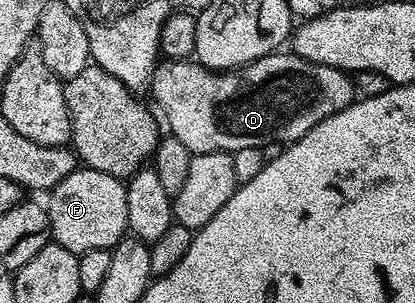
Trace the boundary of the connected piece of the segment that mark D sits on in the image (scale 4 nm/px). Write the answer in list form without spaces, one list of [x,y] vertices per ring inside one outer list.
[[[292,51],[268,53],[267,56],[235,70],[216,71],[193,59],[164,60],[153,71],[149,89],[165,113],[168,132],[175,136],[191,154],[215,154],[264,148],[269,143],[289,145],[298,141],[324,117],[346,109],[355,100],[354,78],[344,69],[316,65]]]

